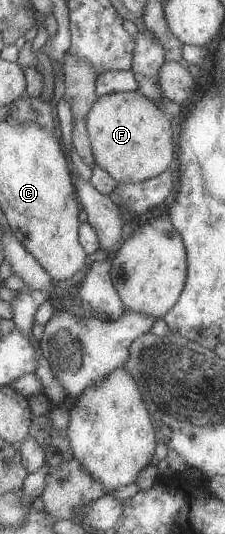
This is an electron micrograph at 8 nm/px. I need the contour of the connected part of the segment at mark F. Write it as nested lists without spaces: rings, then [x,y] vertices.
[[[137,91],[98,96],[84,118],[94,165],[103,169],[118,185],[138,183],[174,167],[174,141],[172,140],[170,118],[146,96]]]

